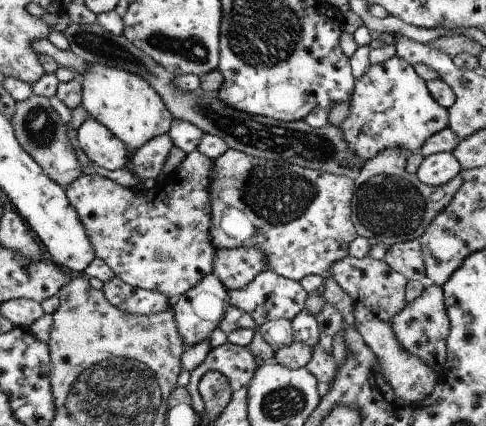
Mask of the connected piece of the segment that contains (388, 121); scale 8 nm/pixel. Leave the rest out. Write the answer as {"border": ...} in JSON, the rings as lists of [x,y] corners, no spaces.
{"border":[[[395,55],[383,64],[371,65],[354,86],[350,114],[339,128],[343,130],[345,142],[349,142],[349,150],[361,160],[367,162],[385,148],[401,148],[415,153],[425,140],[448,128],[448,110],[433,100],[426,82],[399,56]]]}

